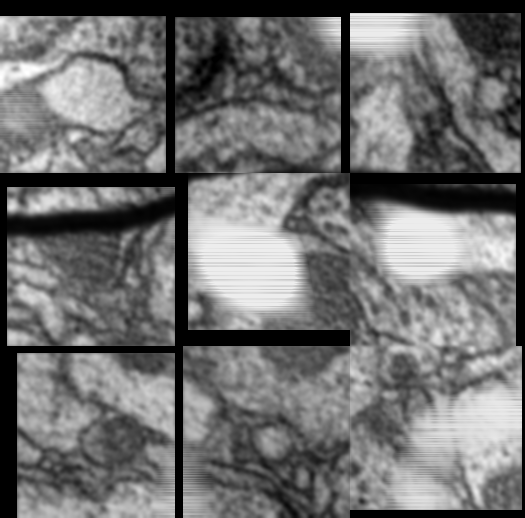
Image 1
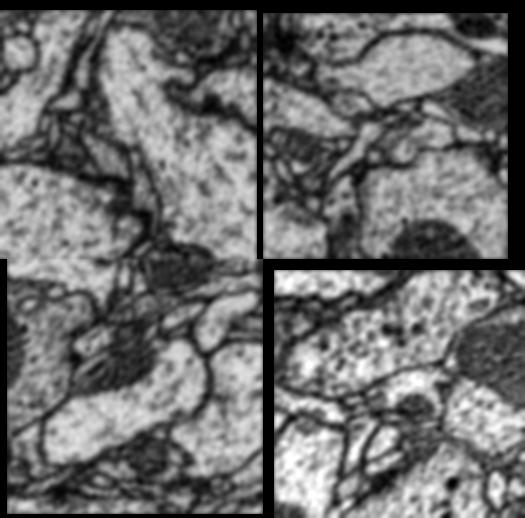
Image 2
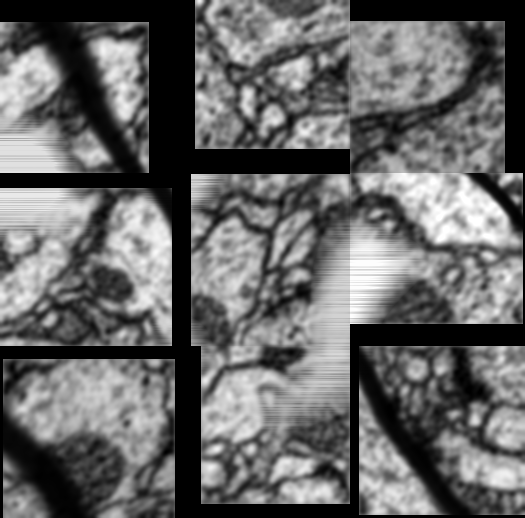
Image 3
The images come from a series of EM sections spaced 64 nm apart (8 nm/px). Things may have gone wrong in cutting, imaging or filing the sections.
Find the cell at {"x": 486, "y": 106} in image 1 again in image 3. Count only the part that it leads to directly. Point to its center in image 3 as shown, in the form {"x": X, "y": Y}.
{"x": 19, "y": 241}

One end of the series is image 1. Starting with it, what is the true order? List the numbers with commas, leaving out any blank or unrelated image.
1, 2, 3

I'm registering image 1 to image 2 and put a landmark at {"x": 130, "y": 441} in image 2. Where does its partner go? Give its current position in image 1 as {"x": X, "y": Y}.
{"x": 141, "y": 422}

